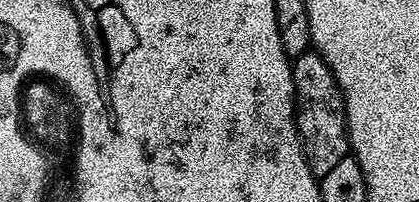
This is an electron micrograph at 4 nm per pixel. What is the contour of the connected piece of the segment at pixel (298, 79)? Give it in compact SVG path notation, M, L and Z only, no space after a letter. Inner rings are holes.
M308 51L291 62L295 84L295 126L303 140L303 150L316 178L324 177L336 163L349 155L347 140L347 113L343 92L325 59L319 53Z

